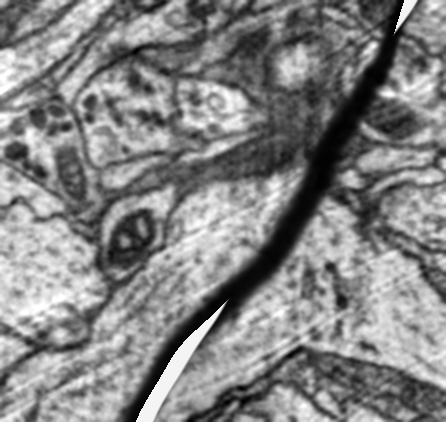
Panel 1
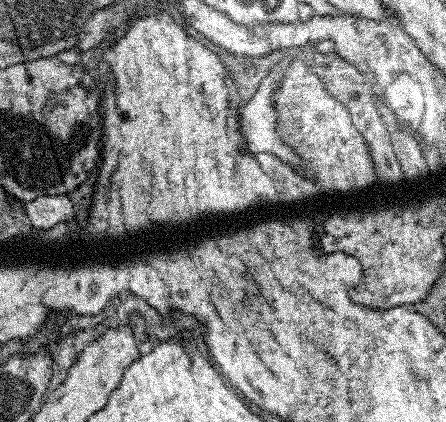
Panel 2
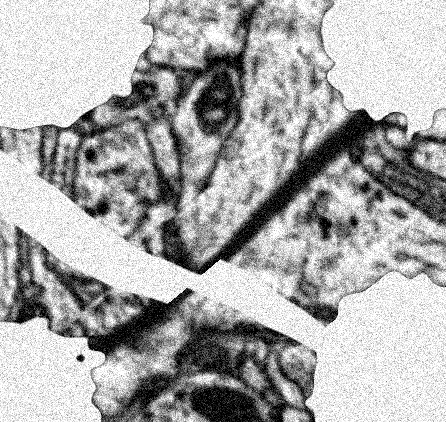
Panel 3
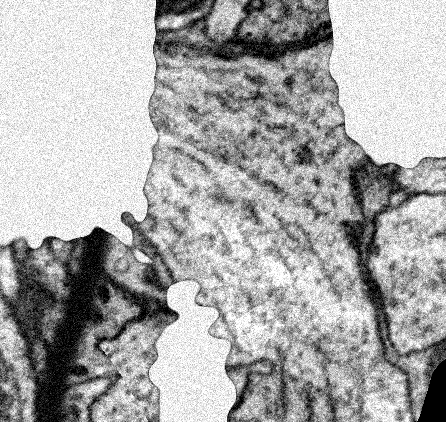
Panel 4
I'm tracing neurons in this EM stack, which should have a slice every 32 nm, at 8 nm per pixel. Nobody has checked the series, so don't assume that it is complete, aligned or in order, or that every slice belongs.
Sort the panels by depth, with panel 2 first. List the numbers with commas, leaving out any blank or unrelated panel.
2, 4, 3, 1

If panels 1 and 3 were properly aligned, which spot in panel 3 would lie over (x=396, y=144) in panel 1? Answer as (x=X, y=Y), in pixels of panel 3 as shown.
(x=248, y=393)

